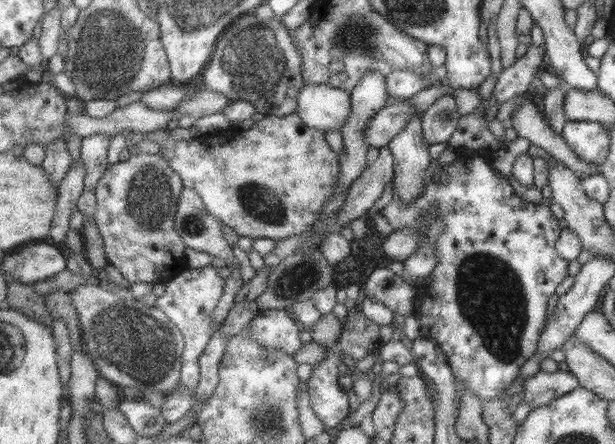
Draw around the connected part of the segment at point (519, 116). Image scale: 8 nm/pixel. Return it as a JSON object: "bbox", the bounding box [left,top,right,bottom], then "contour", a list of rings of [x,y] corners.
{"bbox":[511,98,593,174],"contour":[[[523,98],[520,104],[511,112],[513,131],[517,138],[523,138],[549,153],[555,161],[563,167],[570,169],[574,174],[588,173],[593,162],[579,159],[567,143],[563,141],[561,133],[550,129],[548,121],[541,116],[539,109],[528,98]]]}

